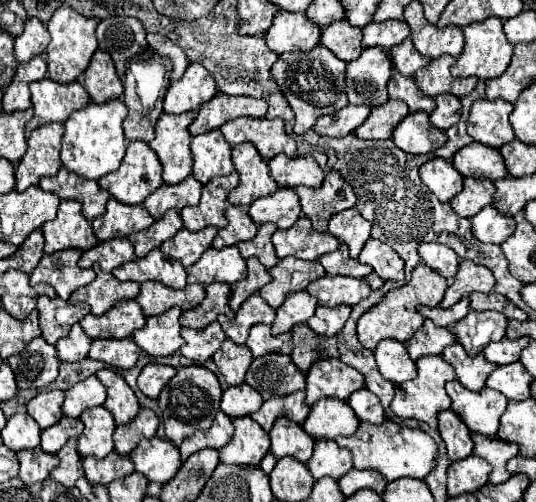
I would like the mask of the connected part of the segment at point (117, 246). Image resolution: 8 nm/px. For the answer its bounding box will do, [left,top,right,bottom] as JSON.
[78,238,134,272]

